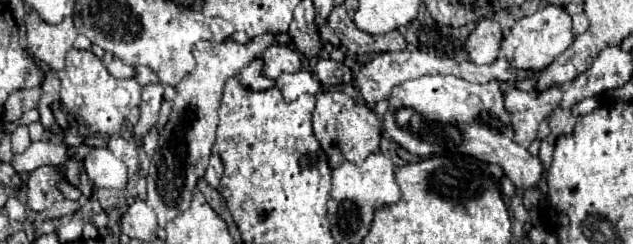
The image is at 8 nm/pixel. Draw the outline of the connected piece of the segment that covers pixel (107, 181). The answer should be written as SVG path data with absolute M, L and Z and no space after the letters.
M92 148L86 156L86 174L96 188L122 190L128 184L128 170L108 148Z

